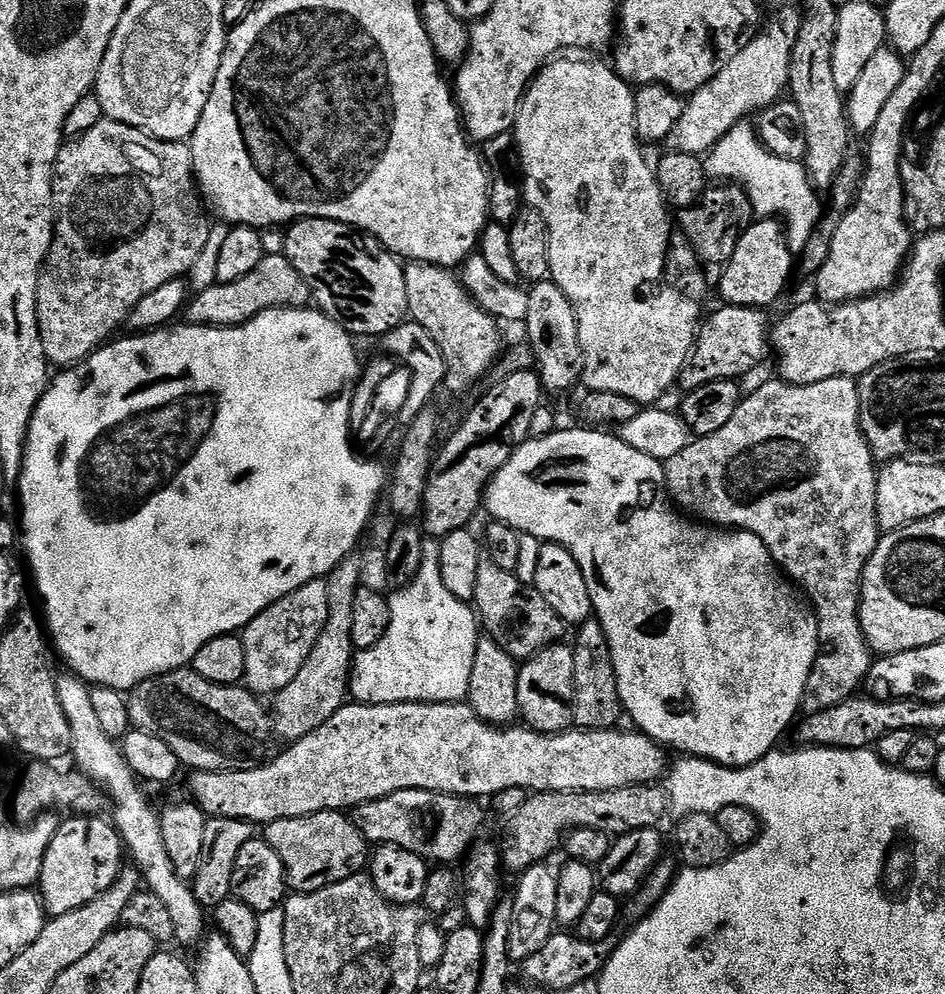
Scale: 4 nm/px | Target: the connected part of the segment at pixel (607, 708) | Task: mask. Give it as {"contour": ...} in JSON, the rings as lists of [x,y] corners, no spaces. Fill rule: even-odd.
{"contour":[[[593,618],[575,629],[574,654],[574,702],[572,718],[580,730],[612,730],[622,720],[622,705],[618,694],[618,682],[614,674],[614,662],[610,646],[599,620]]]}

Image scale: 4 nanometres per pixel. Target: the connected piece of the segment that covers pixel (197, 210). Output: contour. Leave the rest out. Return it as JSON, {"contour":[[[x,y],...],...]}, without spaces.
{"contour":[[[107,118],[100,120],[98,126],[94,126],[94,130],[86,130],[86,134],[61,144],[60,153],[56,159],[56,172],[52,176],[52,198],[58,209],[56,235],[52,238],[48,261],[44,264],[44,270],[38,282],[38,322],[42,334],[42,346],[48,355],[49,365],[56,367],[57,364],[57,369],[63,370],[82,363],[97,348],[109,343],[117,335],[115,332],[127,325],[130,310],[134,310],[134,306],[138,306],[138,302],[142,302],[146,294],[158,290],[158,286],[163,286],[165,282],[187,277],[206,247],[212,224],[210,219],[208,220],[209,213],[206,211],[205,201],[196,183],[196,172],[192,169],[191,147],[184,142],[158,140],[147,132],[141,132],[138,128],[131,128],[122,122]]]}

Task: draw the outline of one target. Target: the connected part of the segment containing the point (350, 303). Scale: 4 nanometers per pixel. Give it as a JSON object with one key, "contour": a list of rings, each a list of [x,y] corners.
{"contour":[[[297,220],[287,229],[284,236],[283,255],[306,278],[312,291],[315,307],[325,316],[336,320],[353,337],[376,336],[383,338],[390,330],[405,323],[408,316],[408,303],[406,302],[406,278],[404,277],[404,264],[393,256],[383,244],[379,244],[368,233],[352,228],[337,220]]]}

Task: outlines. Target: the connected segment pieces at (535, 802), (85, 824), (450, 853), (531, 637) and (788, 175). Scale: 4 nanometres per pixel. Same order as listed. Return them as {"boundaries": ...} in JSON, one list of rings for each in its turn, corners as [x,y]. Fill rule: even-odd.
{"boundaries":[[[[631,784],[618,790],[598,790],[597,792],[538,792],[529,795],[528,800],[507,821],[508,833],[502,843],[502,864],[515,874],[521,874],[535,864],[543,864],[547,856],[565,843],[569,833],[579,828],[608,833],[612,838],[624,836],[627,832],[657,827],[663,816],[669,815],[668,793],[656,784]]],[[[80,814],[75,818],[68,818],[72,820],[64,820],[61,823],[59,830],[53,834],[52,841],[50,842],[50,850],[46,850],[46,858],[42,862],[42,874],[40,875],[40,883],[38,885],[38,895],[44,901],[44,910],[49,917],[55,918],[62,914],[70,914],[70,910],[78,910],[78,906],[86,906],[86,902],[94,902],[94,898],[98,898],[98,894],[102,894],[106,890],[110,890],[110,886],[114,886],[114,882],[119,878],[122,869],[125,867],[126,849],[124,842],[120,838],[119,832],[116,830],[115,823],[104,820],[99,820],[101,817],[96,814]]],[[[415,788],[398,790],[386,798],[362,802],[351,809],[350,815],[369,845],[393,844],[418,854],[423,860],[448,866],[453,863],[451,860],[459,861],[467,856],[469,848],[477,843],[479,836],[476,835],[484,824],[484,812],[476,804],[479,803],[472,798]]],[[[486,558],[481,559],[478,566],[478,586],[474,594],[474,611],[483,631],[518,662],[530,660],[542,649],[565,639],[565,622],[554,614],[546,598],[542,598],[539,587],[522,582],[515,572],[502,570]]],[[[741,122],[711,145],[706,156],[706,167],[709,177],[741,185],[751,198],[753,209],[760,211],[761,208],[765,217],[772,218],[779,214],[786,225],[788,244],[793,253],[804,251],[810,234],[822,219],[822,211],[820,200],[816,197],[819,196],[817,189],[813,188],[808,169],[801,161],[775,156],[769,148],[764,147],[755,127],[751,123]]]]}

